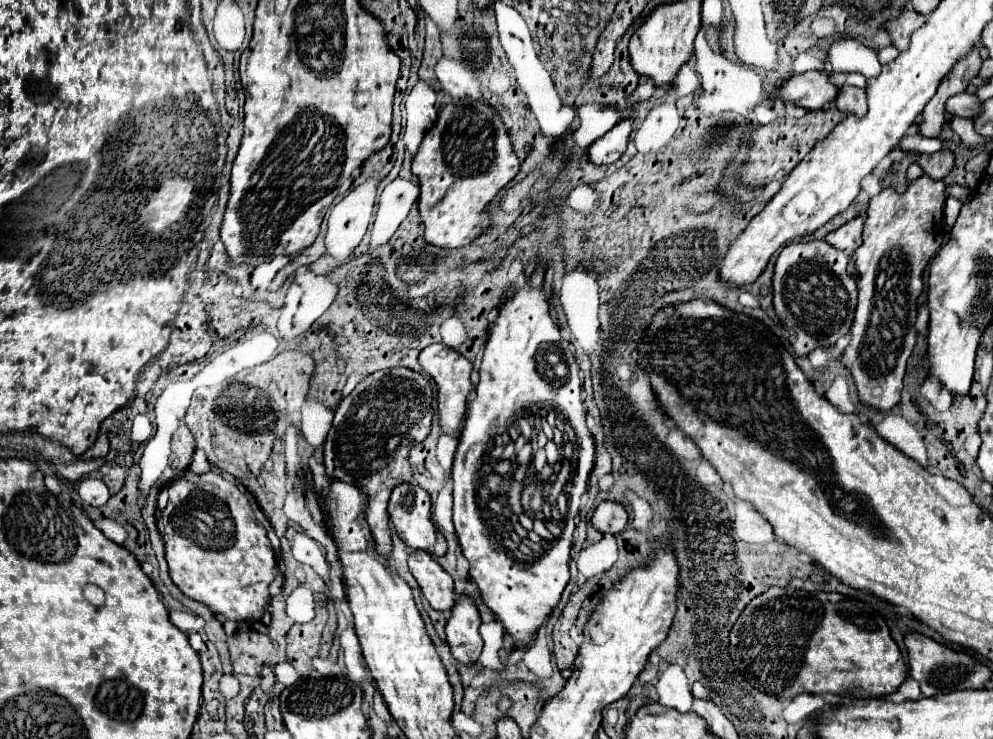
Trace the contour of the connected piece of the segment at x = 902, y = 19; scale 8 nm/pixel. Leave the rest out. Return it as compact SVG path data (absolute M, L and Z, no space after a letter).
M902 10L898 18L892 18L886 22L886 32L892 38L892 46L898 48L900 52L908 48L908 36L920 28L926 22L926 18L914 10Z

